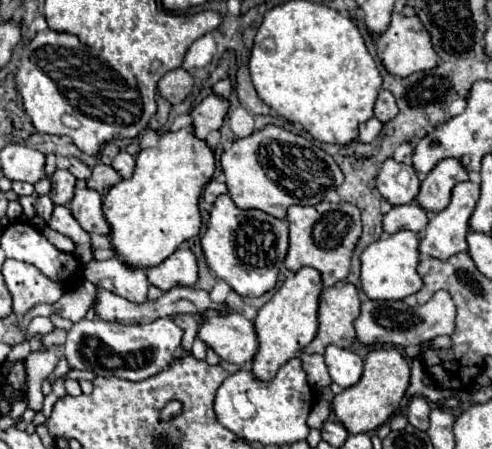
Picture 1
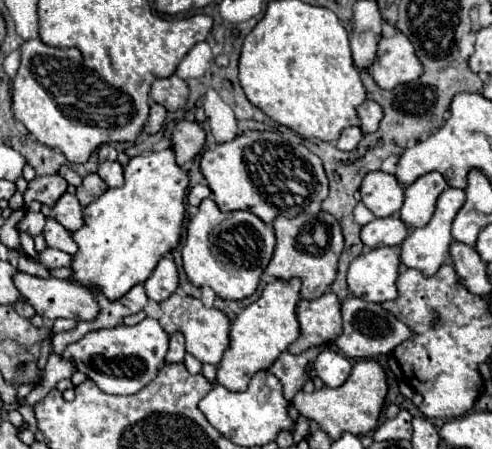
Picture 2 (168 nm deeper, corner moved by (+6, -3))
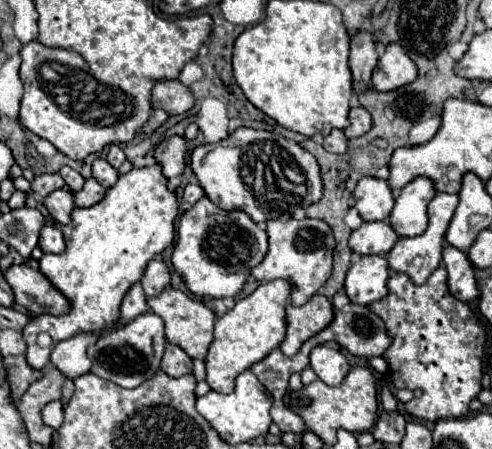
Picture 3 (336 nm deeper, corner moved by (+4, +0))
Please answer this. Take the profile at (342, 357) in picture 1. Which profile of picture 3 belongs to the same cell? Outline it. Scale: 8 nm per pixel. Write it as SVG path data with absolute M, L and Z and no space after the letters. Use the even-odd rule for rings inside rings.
M319 345L311 351L311 369L323 383L335 387L349 373L349 361L339 349Z

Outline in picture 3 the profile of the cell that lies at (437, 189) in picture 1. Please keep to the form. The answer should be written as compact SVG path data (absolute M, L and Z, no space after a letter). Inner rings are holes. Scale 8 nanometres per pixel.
M417 177L401 189L391 211L391 227L399 237L415 237L427 229L427 205L435 193L435 183L429 177Z

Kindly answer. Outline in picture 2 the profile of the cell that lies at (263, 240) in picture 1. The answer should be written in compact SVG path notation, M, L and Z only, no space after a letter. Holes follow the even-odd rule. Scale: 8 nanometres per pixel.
M207 198L207 200L203 200L203 202L199 204L199 212L197 212L197 214L189 220L189 224L187 224L187 238L185 238L185 246L183 246L183 250L181 250L181 254L183 254L183 270L185 270L185 274L187 274L187 280L189 280L193 286L197 286L197 288L209 286L209 288L213 288L213 290L215 290L215 294L217 294L219 298L223 298L223 300L241 300L241 298L251 296L251 294L257 290L259 278L261 278L263 270L267 268L267 264L271 262L273 250L275 250L275 234L273 234L273 230L271 230L263 220L259 220L259 218L257 218L255 214L251 214L251 212L233 212L233 214L223 214L223 212L217 208L217 204L215 204L211 198ZM227 218L231 220L229 224L233 224L233 226L235 226L235 248L233 248L233 250L229 250L229 236L223 236L223 232L227 232L225 228L229 228L229 226L227 226L227 222L225 222Z

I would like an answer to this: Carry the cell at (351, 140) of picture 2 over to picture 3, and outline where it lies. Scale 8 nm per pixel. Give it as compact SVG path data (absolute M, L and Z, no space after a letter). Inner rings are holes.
M333 129L333 131L325 137L323 147L325 147L327 151L331 151L331 153L345 153L345 151L347 151L347 143L349 143L349 139L345 137L345 133L343 133L341 129Z

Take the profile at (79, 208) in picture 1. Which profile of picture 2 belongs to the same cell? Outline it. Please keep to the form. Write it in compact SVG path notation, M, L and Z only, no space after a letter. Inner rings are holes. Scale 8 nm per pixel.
M65 192L57 204L53 206L53 216L55 220L65 226L69 232L75 232L83 226L83 208L79 206L75 194L69 194Z

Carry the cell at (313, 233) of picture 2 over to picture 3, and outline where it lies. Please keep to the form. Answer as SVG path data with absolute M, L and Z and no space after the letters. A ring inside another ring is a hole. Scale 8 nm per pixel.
M271 219L267 221L269 233L269 251L265 259L251 271L257 281L273 281L287 279L293 285L291 303L303 305L315 293L321 291L325 281L333 273L333 249L337 245L331 227L321 219Z

